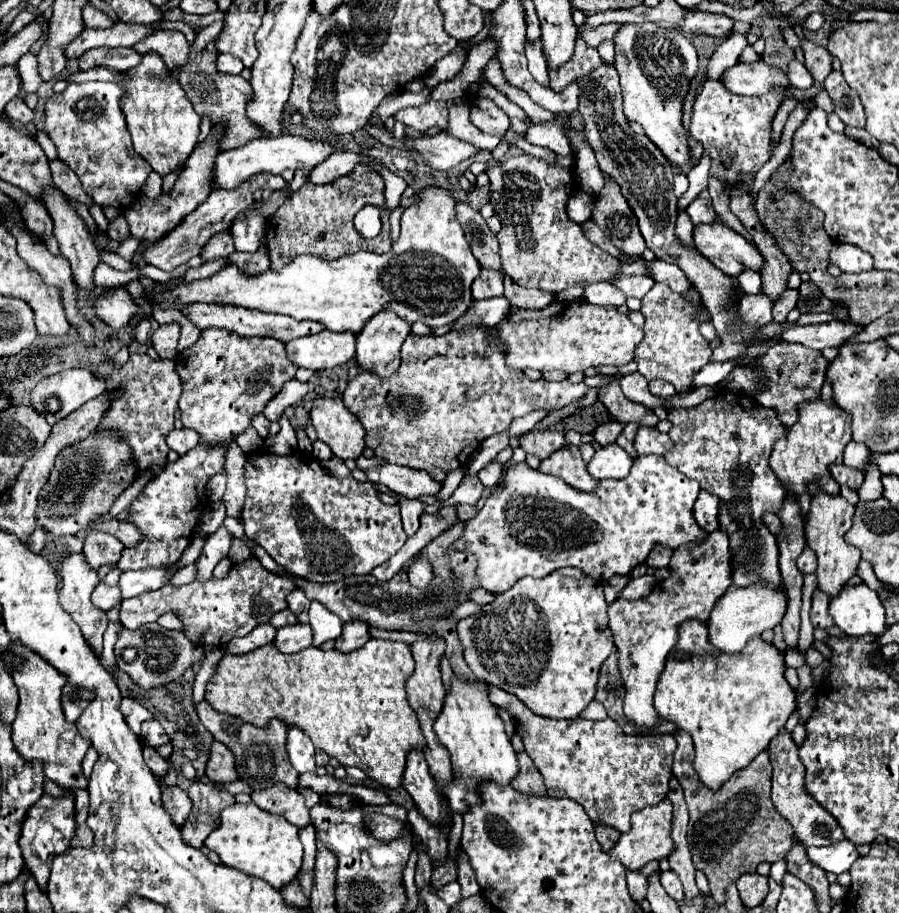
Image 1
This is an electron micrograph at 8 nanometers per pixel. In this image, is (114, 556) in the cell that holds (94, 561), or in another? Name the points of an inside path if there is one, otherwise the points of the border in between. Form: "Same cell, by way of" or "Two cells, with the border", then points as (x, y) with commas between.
Same cell, by way of (104, 560)

